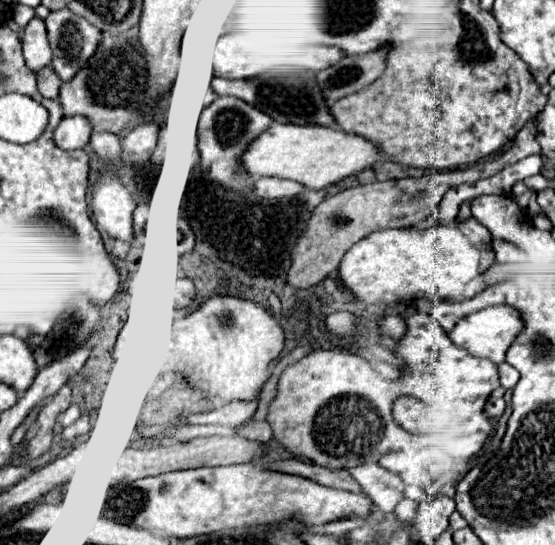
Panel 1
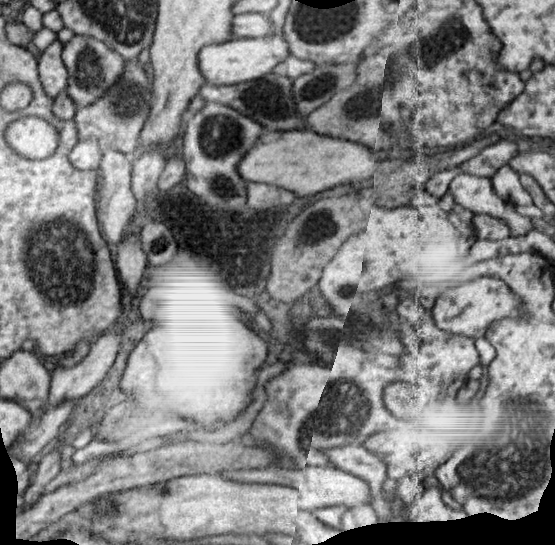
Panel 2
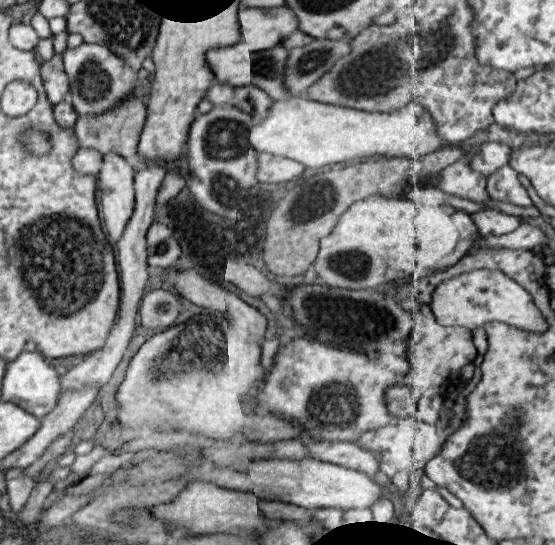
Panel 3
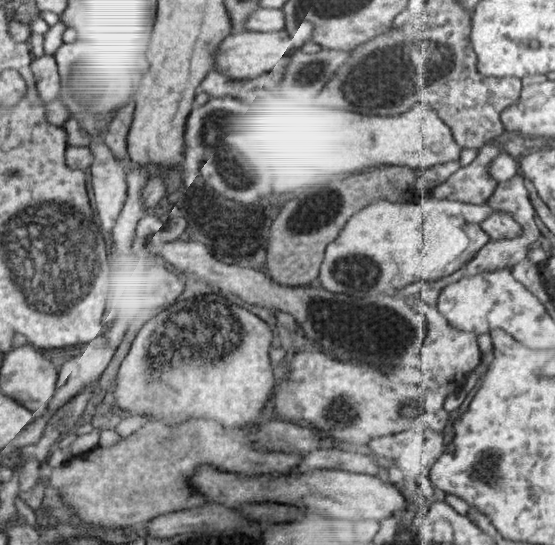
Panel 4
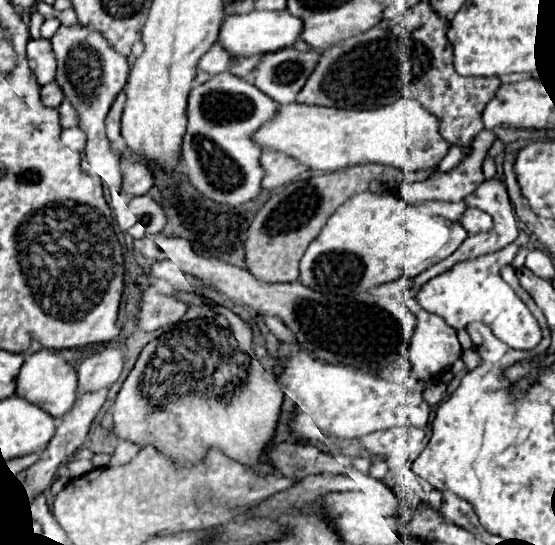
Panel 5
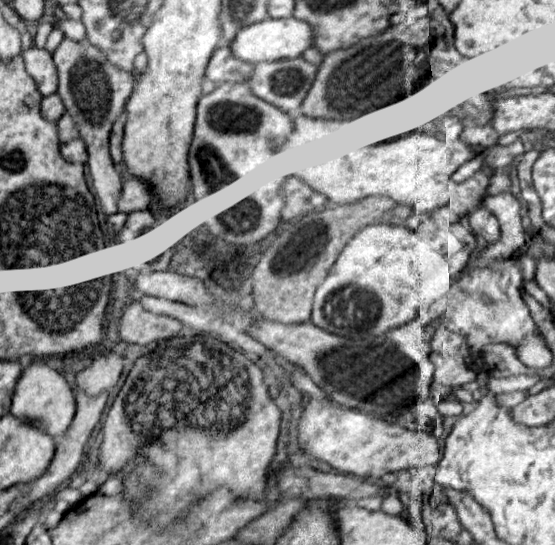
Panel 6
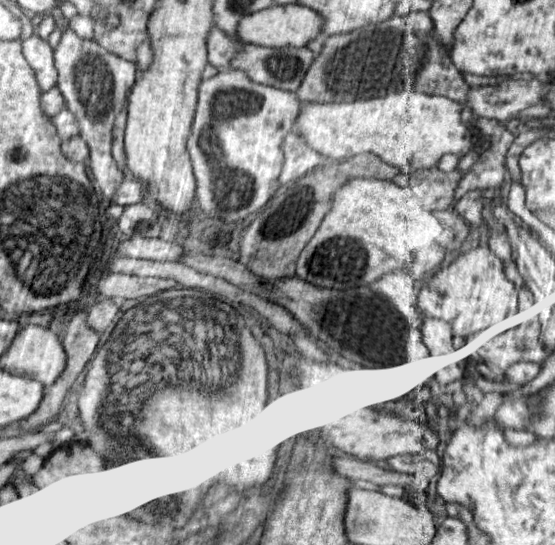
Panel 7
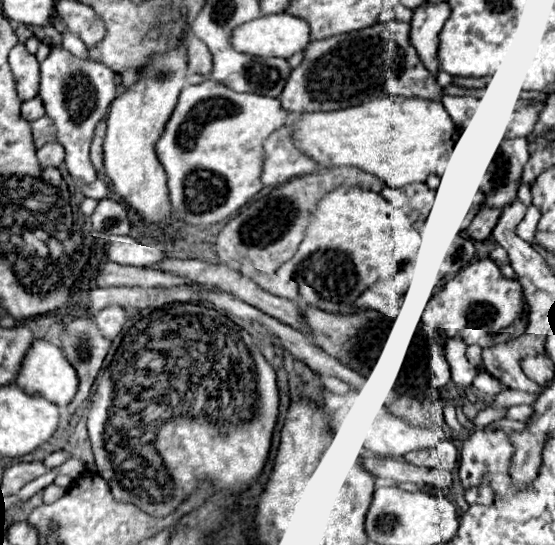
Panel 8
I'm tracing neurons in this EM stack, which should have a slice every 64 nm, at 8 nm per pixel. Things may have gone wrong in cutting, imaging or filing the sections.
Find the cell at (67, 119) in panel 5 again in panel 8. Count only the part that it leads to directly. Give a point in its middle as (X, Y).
(43, 133)

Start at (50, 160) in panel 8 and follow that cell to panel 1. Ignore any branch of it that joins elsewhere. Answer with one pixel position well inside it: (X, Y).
(72, 134)

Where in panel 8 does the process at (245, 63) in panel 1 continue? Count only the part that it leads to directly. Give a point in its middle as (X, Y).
(272, 35)

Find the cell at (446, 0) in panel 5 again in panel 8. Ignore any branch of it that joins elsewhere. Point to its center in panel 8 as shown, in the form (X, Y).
(427, 22)

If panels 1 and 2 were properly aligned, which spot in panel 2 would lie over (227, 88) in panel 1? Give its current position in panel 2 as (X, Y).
(211, 97)

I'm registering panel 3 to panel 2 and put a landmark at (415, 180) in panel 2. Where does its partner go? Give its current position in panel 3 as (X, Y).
(411, 177)

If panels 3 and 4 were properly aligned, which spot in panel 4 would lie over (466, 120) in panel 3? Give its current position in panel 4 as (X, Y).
(474, 127)

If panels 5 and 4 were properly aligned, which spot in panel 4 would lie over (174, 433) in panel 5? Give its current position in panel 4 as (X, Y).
(171, 412)

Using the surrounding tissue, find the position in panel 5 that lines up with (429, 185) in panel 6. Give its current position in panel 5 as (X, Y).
(418, 152)

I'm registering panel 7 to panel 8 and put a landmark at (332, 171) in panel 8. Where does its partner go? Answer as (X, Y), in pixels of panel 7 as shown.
(347, 160)

